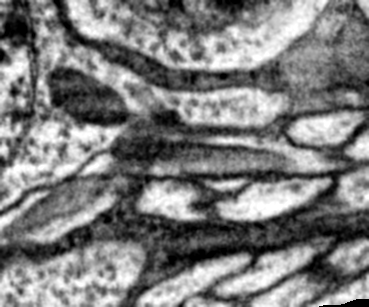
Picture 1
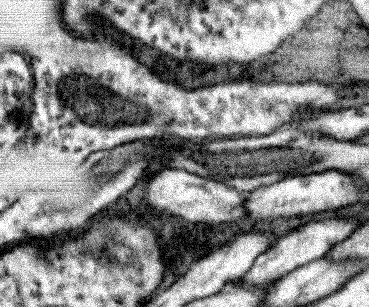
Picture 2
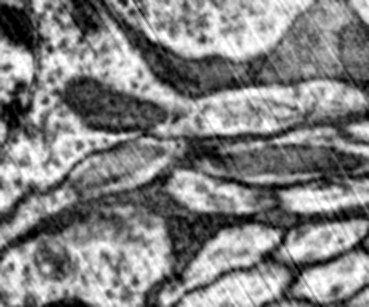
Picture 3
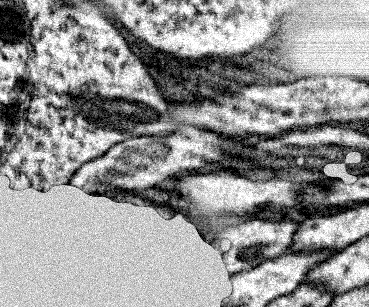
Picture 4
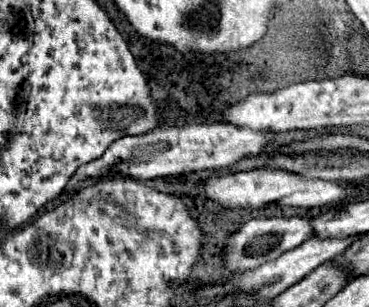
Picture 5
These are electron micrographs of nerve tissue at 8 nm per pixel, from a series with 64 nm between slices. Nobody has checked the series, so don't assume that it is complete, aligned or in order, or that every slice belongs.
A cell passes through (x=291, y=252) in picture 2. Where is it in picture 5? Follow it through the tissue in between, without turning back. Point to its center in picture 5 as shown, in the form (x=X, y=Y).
(x=355, y=219)

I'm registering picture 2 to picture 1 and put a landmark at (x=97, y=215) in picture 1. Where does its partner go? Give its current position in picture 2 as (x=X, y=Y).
(x=93, y=215)

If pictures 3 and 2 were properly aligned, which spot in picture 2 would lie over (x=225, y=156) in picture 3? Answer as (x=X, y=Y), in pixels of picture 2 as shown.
(x=227, y=158)

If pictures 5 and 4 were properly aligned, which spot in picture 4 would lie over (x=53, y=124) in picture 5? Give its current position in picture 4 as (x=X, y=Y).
(x=55, y=125)

